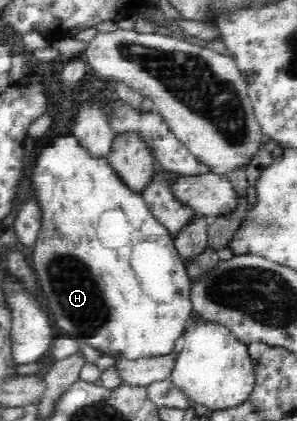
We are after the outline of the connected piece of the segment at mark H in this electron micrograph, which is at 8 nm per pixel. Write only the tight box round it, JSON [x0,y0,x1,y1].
[29,134,193,361]

